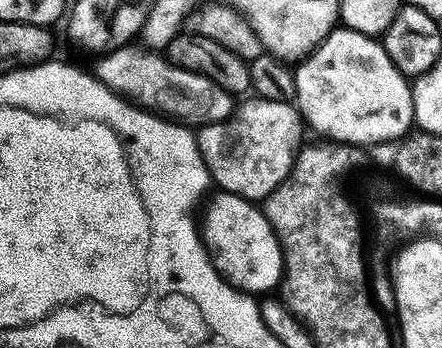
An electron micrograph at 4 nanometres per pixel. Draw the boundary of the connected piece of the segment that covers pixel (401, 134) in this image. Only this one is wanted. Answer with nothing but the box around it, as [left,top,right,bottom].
[293,28,414,147]

